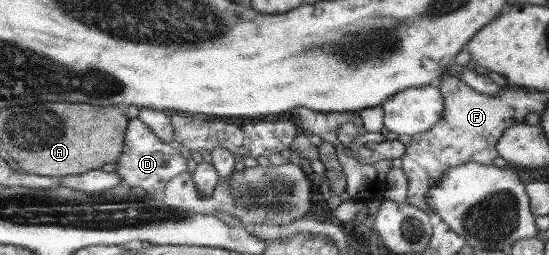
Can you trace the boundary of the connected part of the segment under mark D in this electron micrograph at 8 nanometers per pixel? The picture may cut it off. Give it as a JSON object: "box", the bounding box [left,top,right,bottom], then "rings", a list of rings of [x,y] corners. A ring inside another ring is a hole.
{"box":[114,114,194,198],"rings":[[[132,114],[129,129],[125,138],[125,151],[116,163],[114,172],[118,172],[124,184],[139,187],[154,197],[162,198],[166,186],[172,179],[184,172],[193,172],[194,165],[179,157],[172,145],[168,145],[156,135],[144,121]]]}

